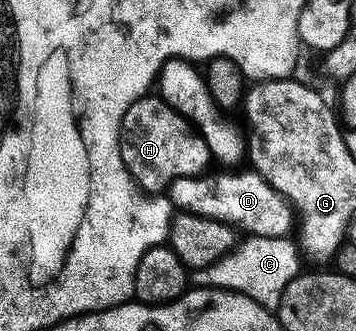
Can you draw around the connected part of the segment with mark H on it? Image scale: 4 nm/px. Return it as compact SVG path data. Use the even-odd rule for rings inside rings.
M159 94L144 95L122 117L120 152L128 172L144 189L164 189L178 177L202 175L209 170L208 146L199 130L177 113Z

